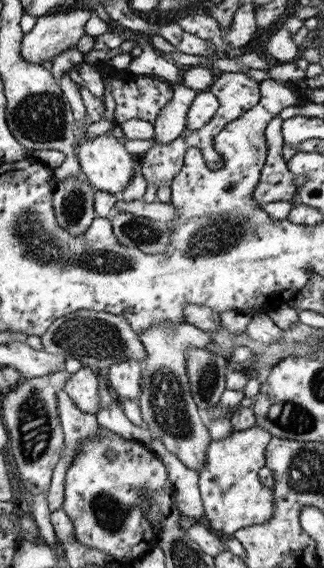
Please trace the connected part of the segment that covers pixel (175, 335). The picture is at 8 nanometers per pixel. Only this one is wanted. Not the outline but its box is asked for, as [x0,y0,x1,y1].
[137,324,211,472]

